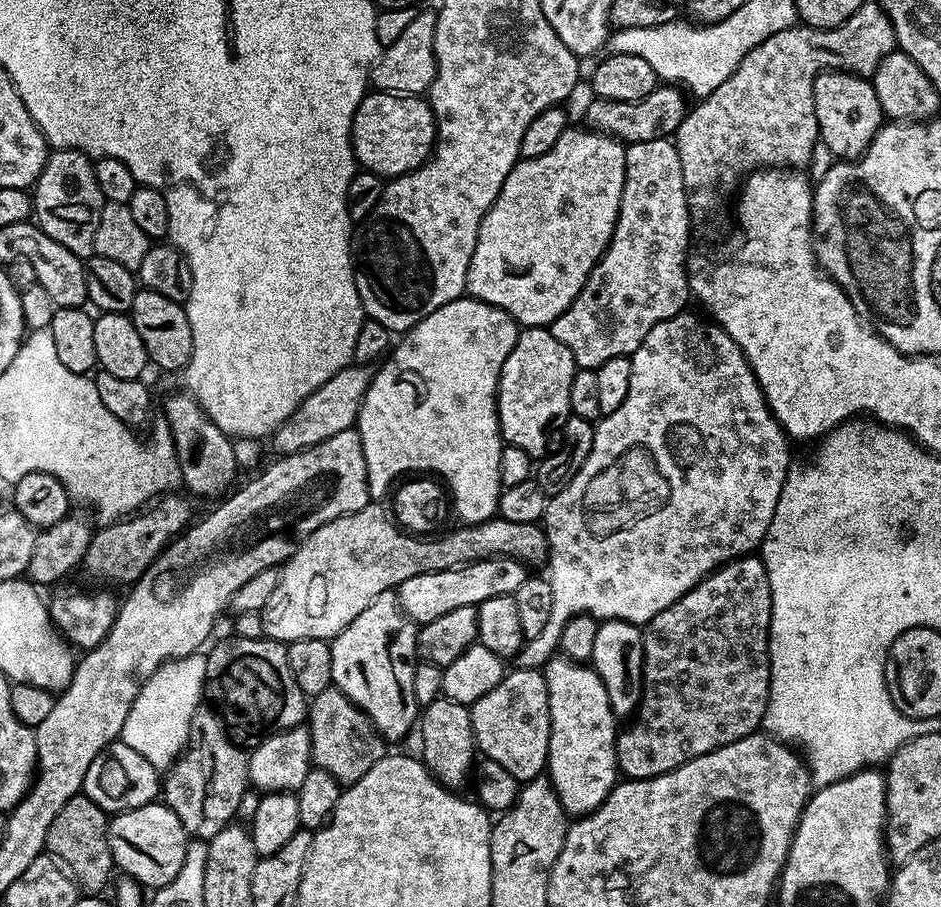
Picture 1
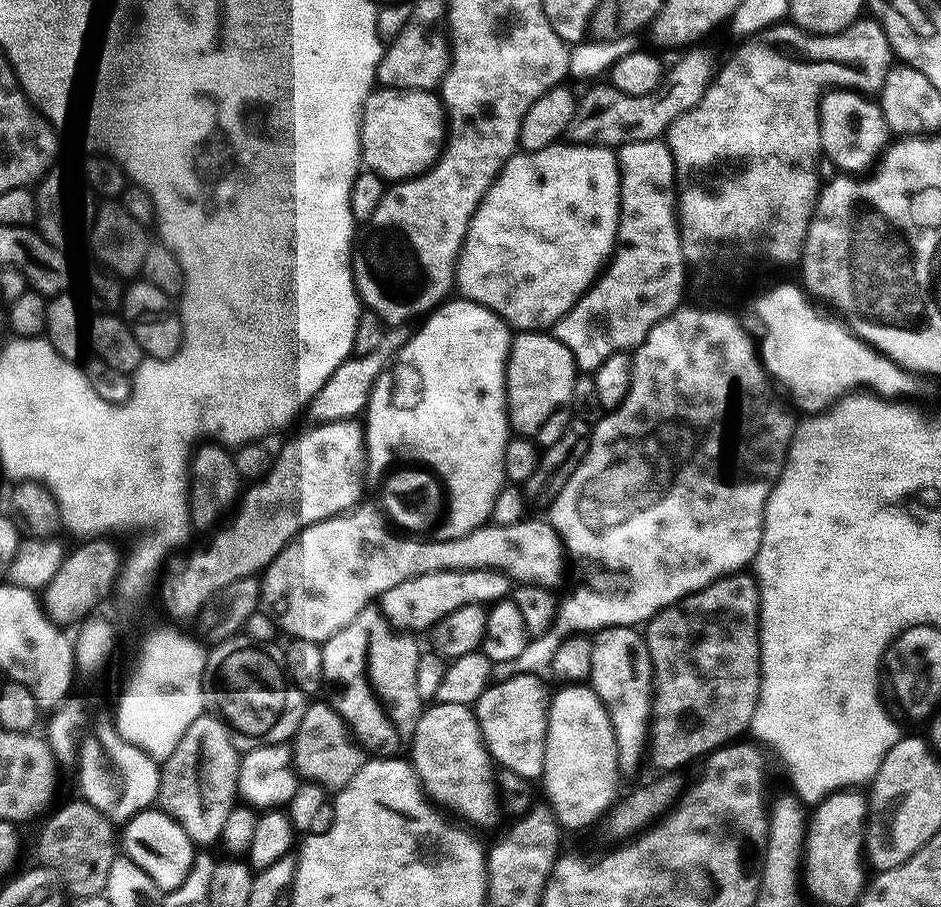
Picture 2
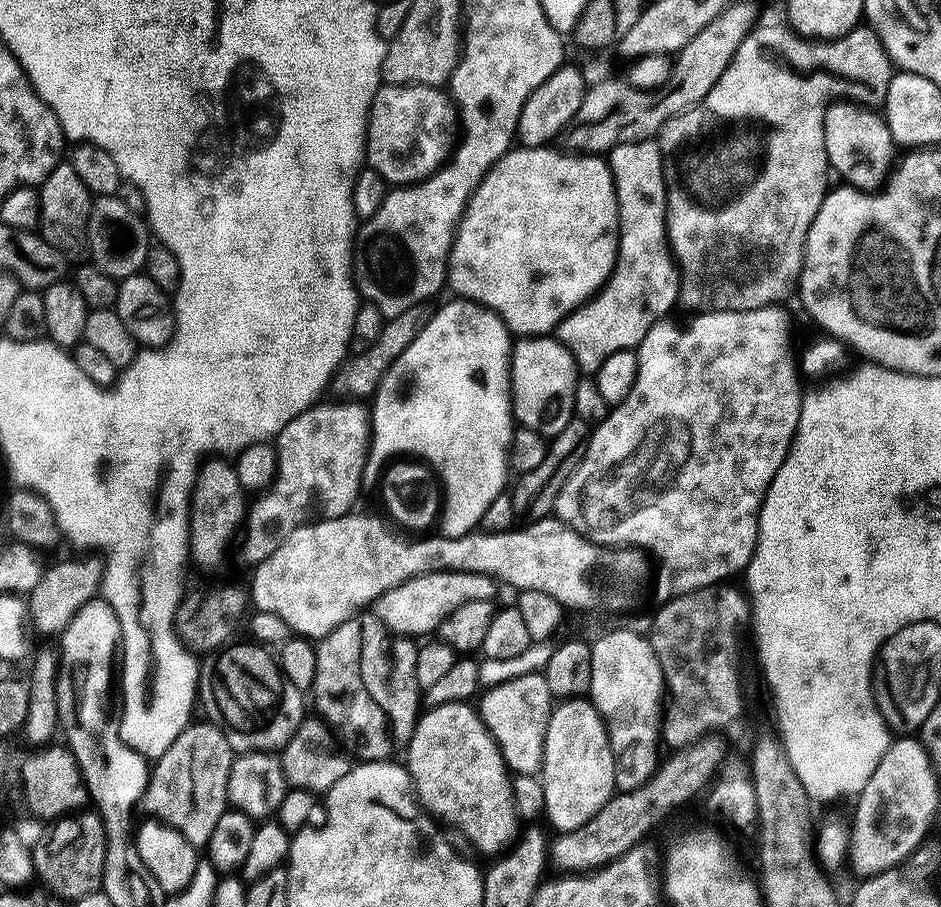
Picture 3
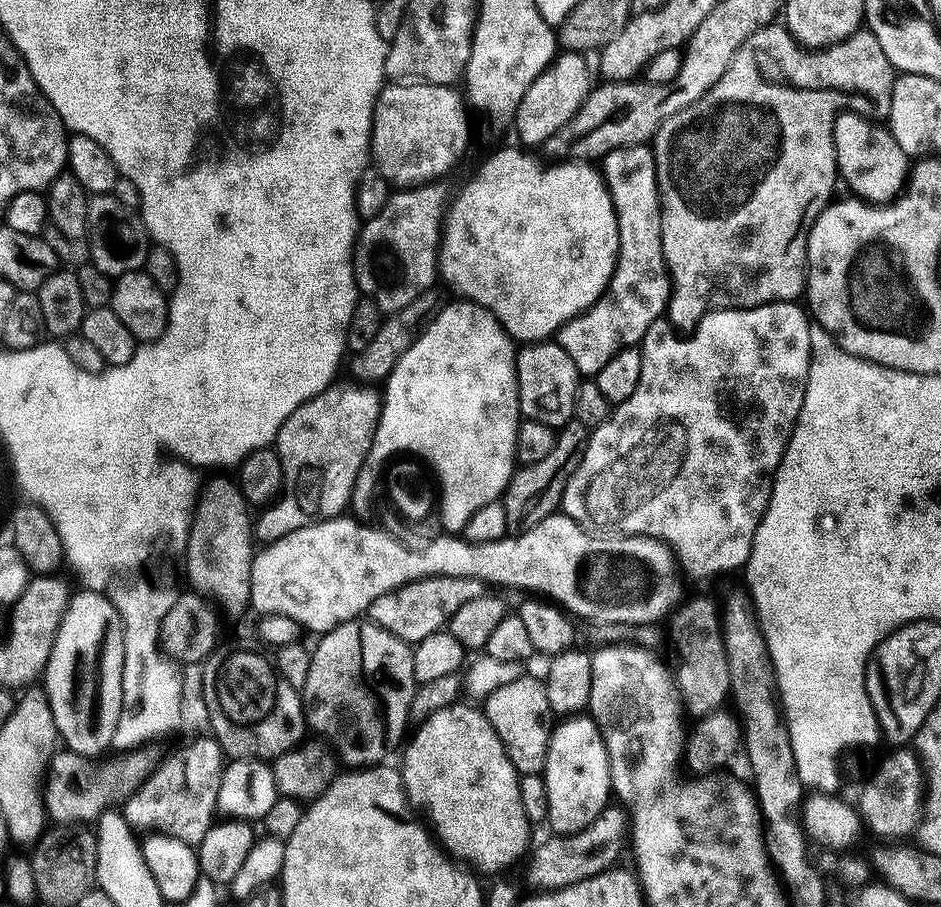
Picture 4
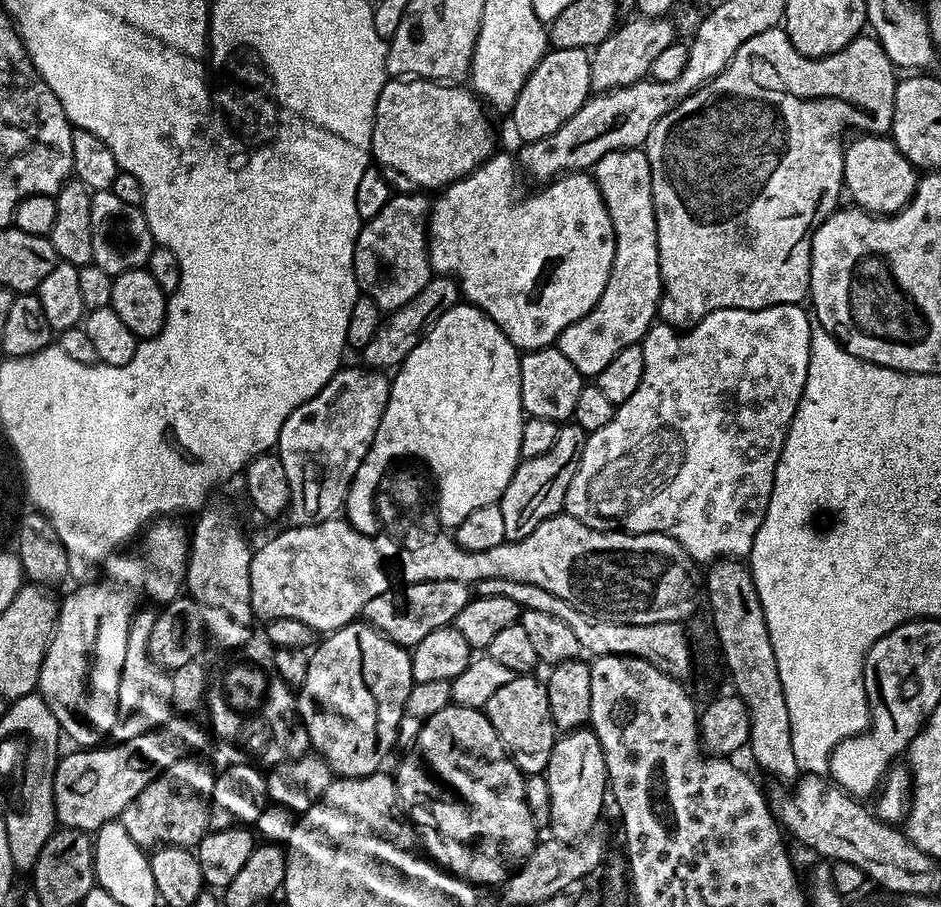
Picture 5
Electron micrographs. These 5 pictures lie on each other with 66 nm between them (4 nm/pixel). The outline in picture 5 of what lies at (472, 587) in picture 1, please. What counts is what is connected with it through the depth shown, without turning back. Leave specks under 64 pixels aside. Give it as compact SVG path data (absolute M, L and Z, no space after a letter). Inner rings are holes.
M427 580L417 584L396 586L386 594L378 594L378 598L370 598L370 602L366 602L362 616L367 623L395 644L414 646L422 642L422 638L426 638L430 630L449 627L462 610L462 606L468 604L469 599L470 588L467 584Z

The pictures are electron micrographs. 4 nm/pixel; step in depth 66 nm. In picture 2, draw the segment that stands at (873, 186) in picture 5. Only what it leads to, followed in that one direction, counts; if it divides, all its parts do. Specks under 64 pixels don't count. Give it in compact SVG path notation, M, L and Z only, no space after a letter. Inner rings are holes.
M832 88L819 97L818 107L823 155L841 173L867 173L879 161L890 140L890 129L879 103L850 88Z

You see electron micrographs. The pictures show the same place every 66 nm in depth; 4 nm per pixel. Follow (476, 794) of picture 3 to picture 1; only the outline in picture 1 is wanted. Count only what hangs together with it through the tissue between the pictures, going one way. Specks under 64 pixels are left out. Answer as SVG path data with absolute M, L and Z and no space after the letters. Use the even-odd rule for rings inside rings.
M438 699L423 709L418 720L422 759L428 771L449 790L460 790L474 768L472 755L477 755L476 737L472 735L472 713L453 700Z

